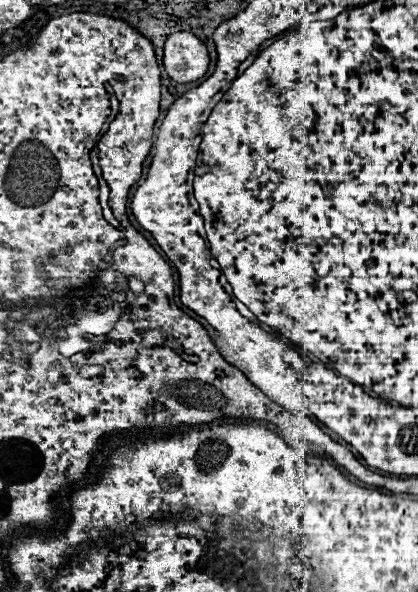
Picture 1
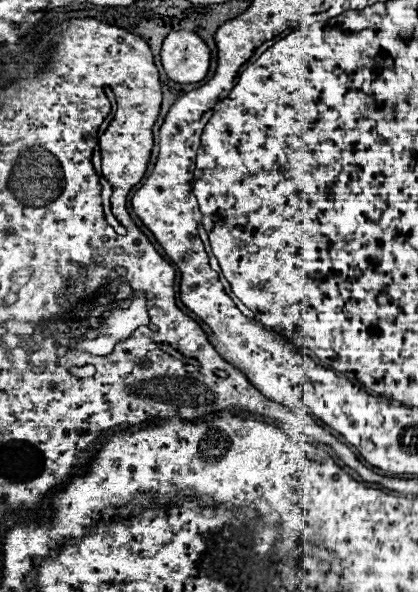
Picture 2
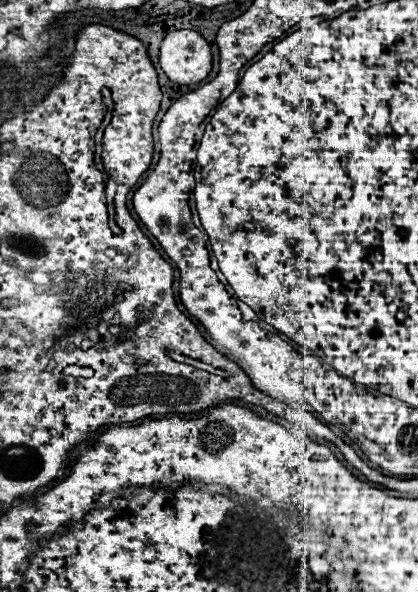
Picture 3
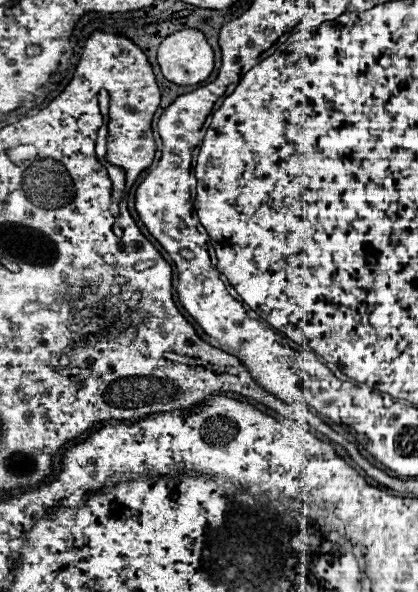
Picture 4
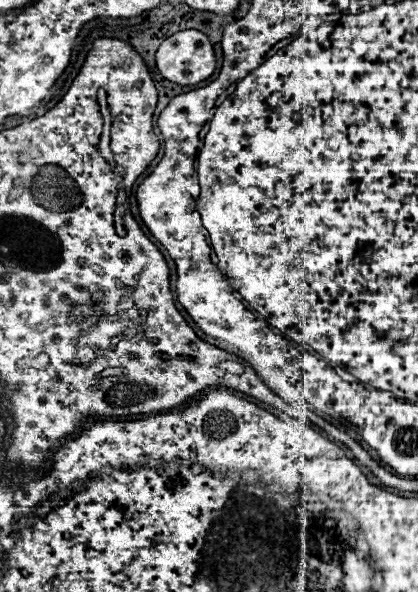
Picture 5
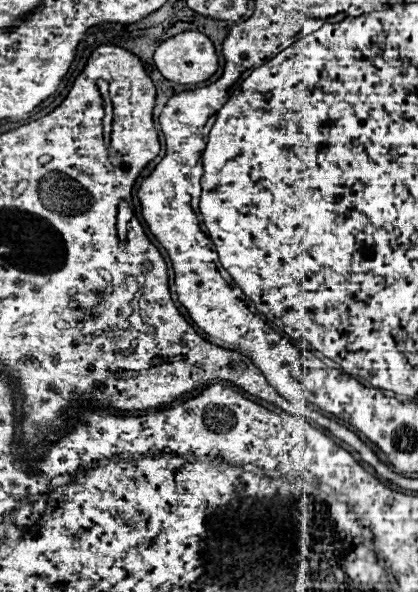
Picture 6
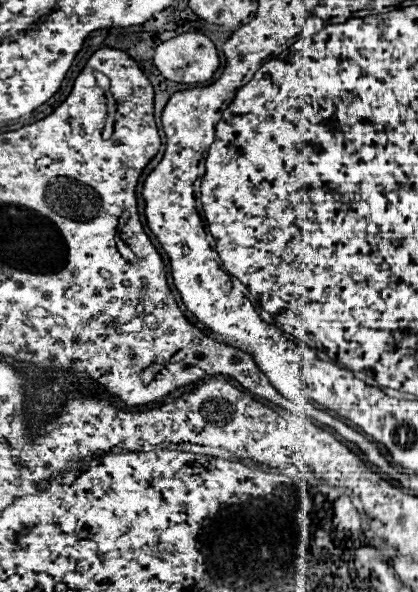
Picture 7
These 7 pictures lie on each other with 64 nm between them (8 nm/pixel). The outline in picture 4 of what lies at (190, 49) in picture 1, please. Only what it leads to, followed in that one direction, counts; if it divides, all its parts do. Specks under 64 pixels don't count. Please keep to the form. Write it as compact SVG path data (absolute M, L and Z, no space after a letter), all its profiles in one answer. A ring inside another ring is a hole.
M186 28L164 38L158 48L158 64L166 80L188 86L206 80L214 68L214 52L204 34Z

